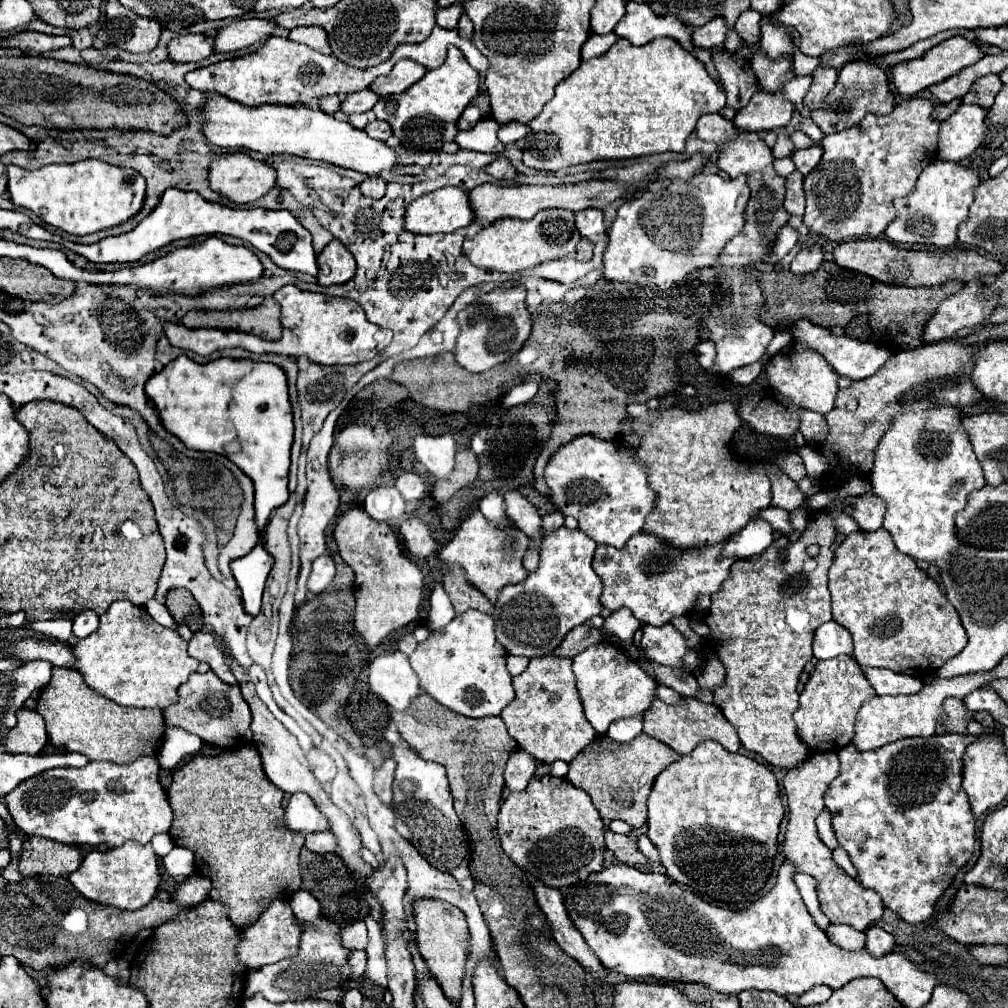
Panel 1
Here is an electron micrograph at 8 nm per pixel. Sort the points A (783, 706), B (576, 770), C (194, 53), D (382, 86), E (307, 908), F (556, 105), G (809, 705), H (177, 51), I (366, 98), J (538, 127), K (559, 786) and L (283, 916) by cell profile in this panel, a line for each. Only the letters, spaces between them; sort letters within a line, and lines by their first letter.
A
B
C H
D
E
F J
G
I
K
L

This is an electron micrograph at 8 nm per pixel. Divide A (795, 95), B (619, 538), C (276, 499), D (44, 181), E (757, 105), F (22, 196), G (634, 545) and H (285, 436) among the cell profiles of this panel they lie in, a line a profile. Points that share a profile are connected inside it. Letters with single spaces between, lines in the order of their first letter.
A
B
C H
D F
E
G

